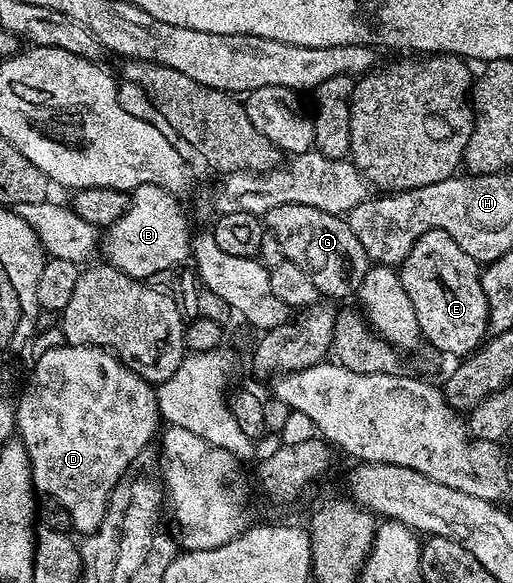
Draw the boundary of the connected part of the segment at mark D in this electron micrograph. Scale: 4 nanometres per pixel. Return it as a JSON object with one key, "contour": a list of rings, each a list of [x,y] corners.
{"contour":[[[61,344],[54,345],[51,349],[46,349],[39,355],[38,362],[35,363],[34,370],[31,371],[30,378],[26,381],[26,390],[23,391],[22,398],[16,401],[16,433],[27,449],[28,459],[31,461],[31,479],[35,490],[39,494],[47,493],[52,500],[59,501],[62,504],[63,511],[70,516],[71,523],[79,529],[79,534],[85,535],[95,533],[100,527],[116,483],[126,474],[127,467],[149,446],[146,444],[153,437],[155,440],[156,434],[160,429],[158,394],[155,386],[144,380],[140,375],[136,375],[136,371],[132,371],[128,366],[124,365],[121,359],[115,357],[110,350],[101,349],[99,345]]]}

